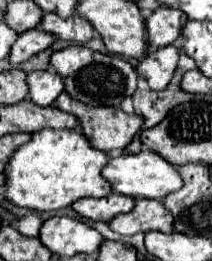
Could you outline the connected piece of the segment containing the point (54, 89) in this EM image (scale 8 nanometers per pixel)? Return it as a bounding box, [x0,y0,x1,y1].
[28,70,64,106]

